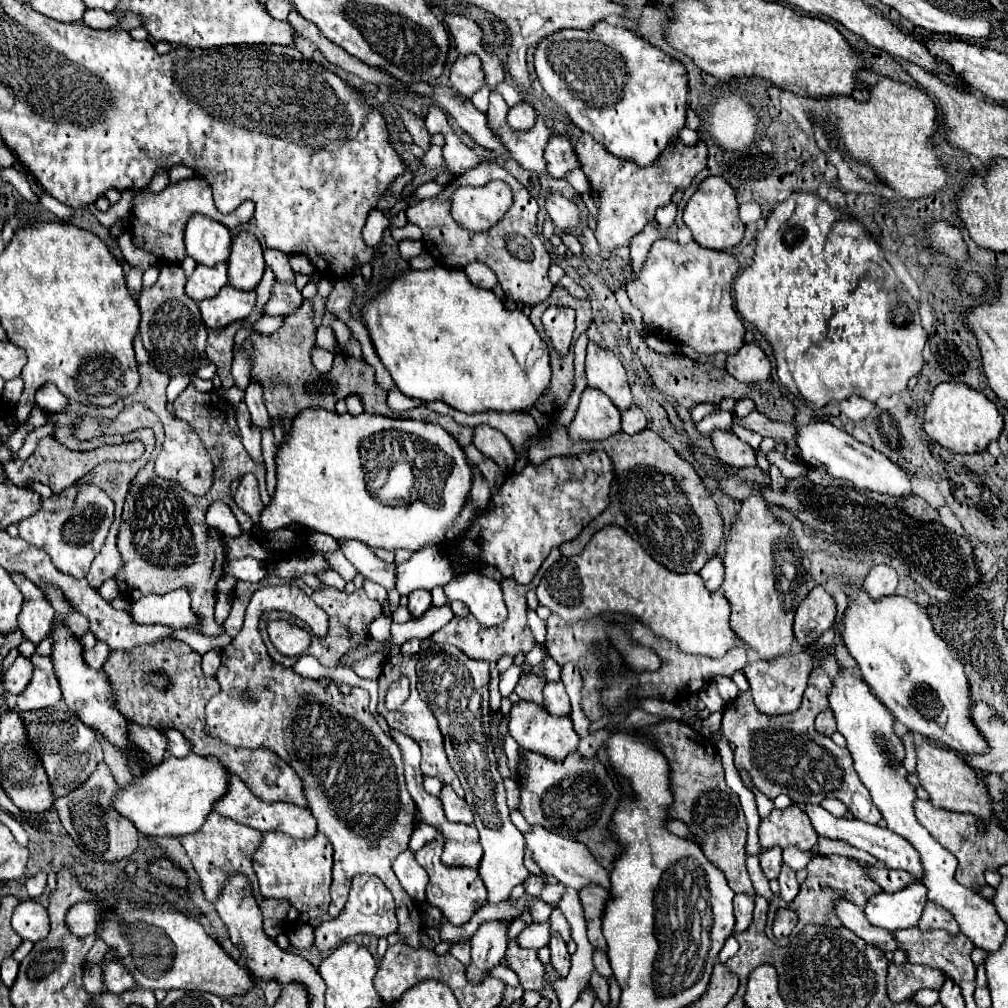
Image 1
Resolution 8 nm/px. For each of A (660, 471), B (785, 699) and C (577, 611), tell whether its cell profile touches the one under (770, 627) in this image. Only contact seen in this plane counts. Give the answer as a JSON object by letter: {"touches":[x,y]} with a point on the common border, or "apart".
{"A":{"touches":[723,543]},"B":{"touches":[777,656]},"C":{"touches":[729,614]}}

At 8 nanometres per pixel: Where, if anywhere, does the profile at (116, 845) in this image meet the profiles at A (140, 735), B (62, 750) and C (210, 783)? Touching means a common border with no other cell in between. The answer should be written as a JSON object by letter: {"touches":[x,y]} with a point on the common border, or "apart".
{"A":"apart","B":{"touches":[82,783]},"C":{"touches":[122,815]}}

